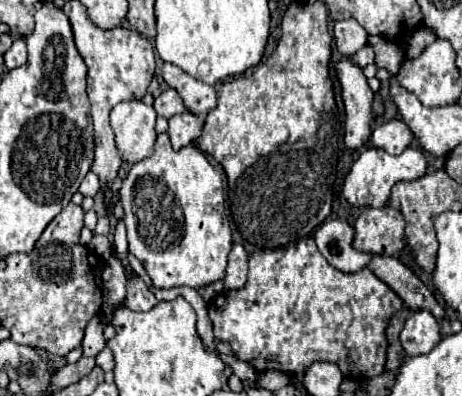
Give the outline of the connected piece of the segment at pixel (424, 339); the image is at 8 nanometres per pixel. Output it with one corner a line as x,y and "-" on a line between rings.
414,311
400,333
400,343
406,351
406,355
422,355
430,353
438,341
442,339
440,335
440,325
436,317
428,311

